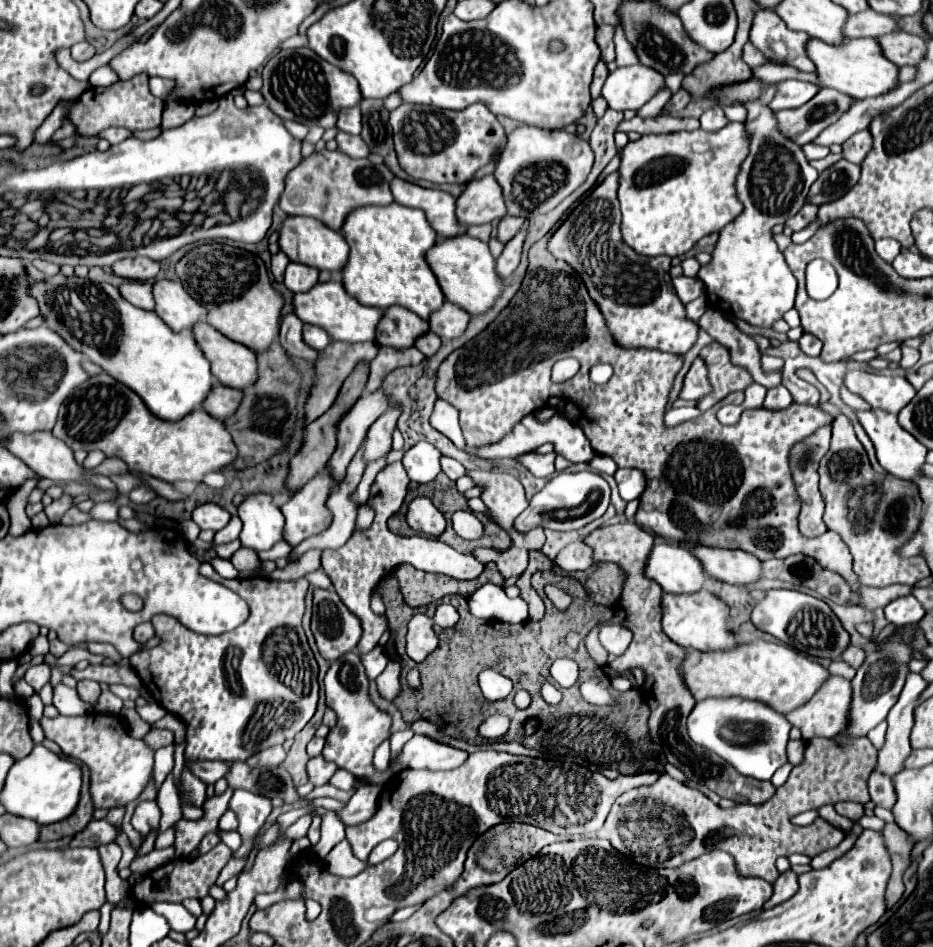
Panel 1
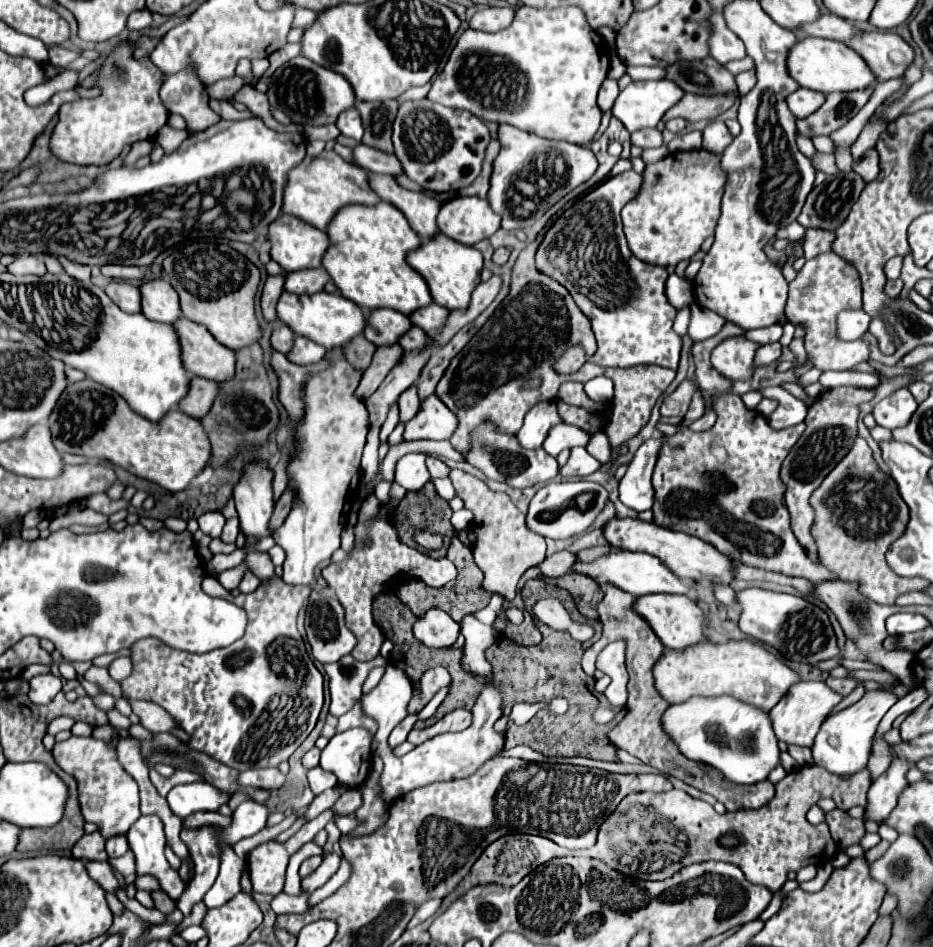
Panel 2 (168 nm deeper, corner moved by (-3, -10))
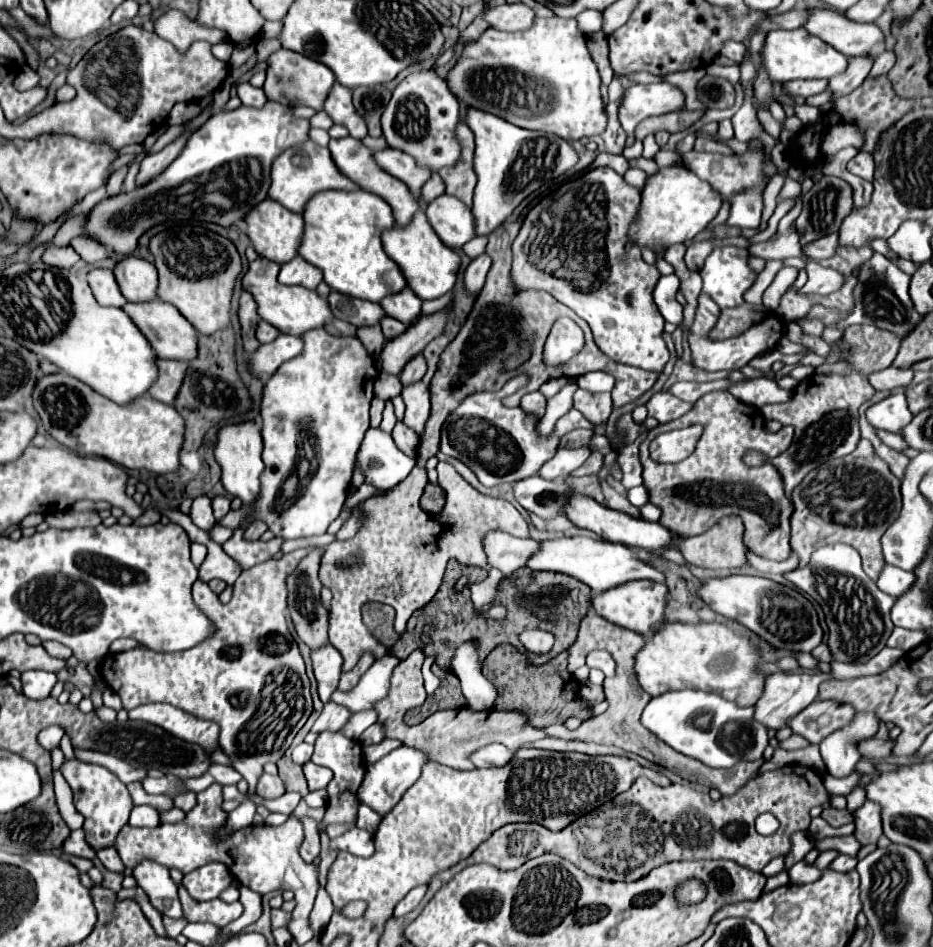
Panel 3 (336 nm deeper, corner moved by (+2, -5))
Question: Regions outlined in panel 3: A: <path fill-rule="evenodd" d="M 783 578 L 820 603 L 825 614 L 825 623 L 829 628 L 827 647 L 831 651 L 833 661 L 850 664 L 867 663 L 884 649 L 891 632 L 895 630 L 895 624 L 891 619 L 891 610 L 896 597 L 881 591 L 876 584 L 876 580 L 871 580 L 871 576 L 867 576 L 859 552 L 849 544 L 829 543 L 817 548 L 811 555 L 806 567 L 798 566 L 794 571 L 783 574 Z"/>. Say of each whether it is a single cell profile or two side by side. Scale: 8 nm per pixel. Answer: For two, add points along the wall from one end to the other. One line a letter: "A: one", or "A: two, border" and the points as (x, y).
A: one

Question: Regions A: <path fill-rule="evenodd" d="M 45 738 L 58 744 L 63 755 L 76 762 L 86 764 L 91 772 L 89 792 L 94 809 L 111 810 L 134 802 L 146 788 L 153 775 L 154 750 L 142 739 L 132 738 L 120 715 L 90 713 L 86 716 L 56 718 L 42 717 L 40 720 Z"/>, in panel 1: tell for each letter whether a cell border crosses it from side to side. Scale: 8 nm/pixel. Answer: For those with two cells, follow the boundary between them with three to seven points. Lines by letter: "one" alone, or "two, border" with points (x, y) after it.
A: one

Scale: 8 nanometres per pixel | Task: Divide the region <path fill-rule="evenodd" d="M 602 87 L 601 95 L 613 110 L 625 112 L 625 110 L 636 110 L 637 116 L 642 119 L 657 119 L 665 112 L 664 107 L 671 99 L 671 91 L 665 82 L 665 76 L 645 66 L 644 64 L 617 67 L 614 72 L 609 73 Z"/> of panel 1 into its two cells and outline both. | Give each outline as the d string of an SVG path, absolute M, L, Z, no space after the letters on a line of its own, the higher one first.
M644 64L617 67L609 73L601 95L613 110L639 110L649 103L667 84L665 76Z
M668 87L664 91L659 91L658 94L648 104L641 106L637 111L637 116L642 119L657 119L661 113L665 112L664 107L671 99L671 91Z

